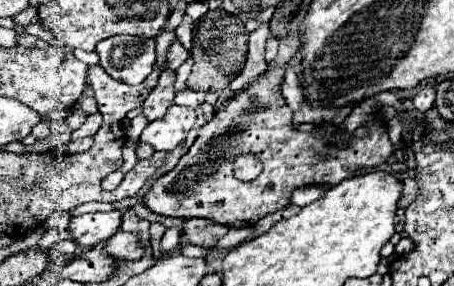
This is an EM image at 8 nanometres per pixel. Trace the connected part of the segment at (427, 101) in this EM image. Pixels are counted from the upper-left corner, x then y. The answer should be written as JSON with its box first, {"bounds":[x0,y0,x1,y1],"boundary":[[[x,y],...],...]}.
{"bounds":[413,85,436,113],"boundary":[[[425,85],[415,97],[413,97],[413,101],[415,101],[415,107],[421,113],[429,110],[429,107],[433,107],[436,98],[436,91],[431,87],[431,85]]]}

